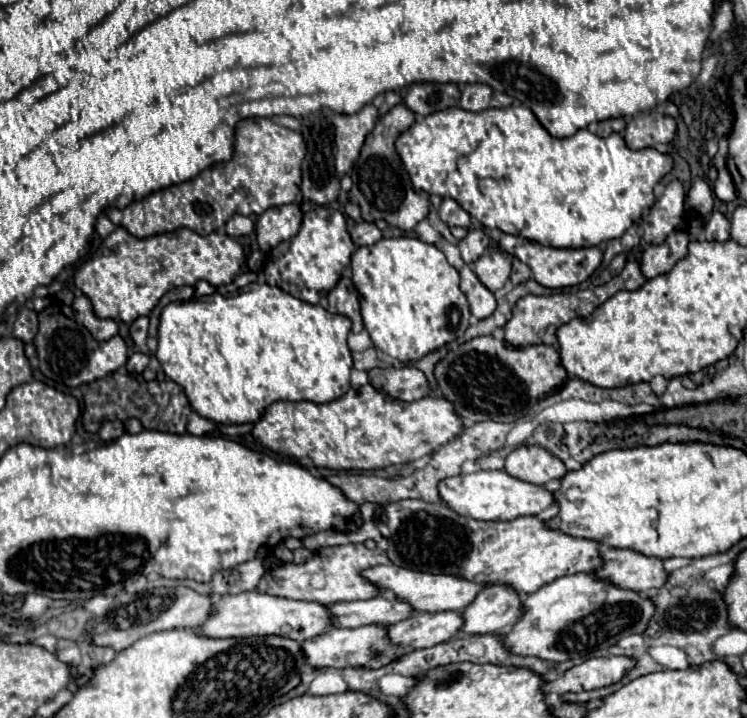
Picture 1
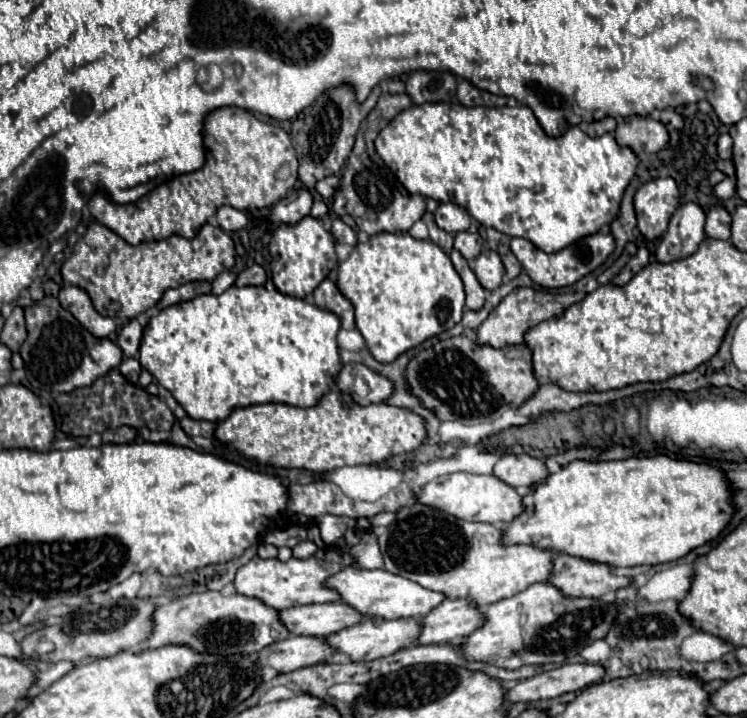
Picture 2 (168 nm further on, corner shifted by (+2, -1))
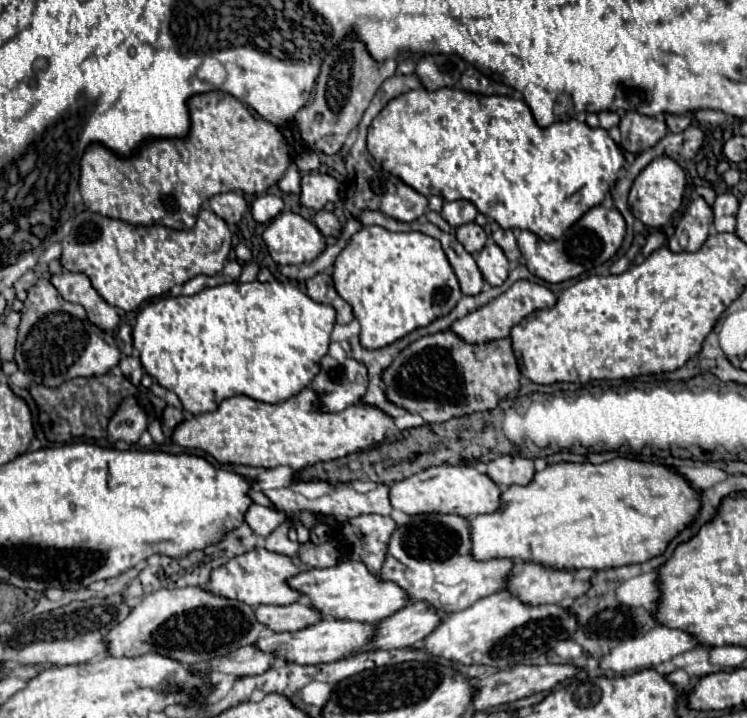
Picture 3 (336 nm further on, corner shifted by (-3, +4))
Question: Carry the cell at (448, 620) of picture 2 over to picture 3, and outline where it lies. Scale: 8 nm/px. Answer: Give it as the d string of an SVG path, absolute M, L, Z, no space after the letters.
M414 601L406 609L394 613L376 625L378 637L372 641L376 649L412 647L426 639L440 623L444 613L436 611L428 601Z

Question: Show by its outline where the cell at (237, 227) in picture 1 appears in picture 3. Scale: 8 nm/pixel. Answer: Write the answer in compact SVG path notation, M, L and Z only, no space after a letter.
M220 193L220 195L214 195L210 201L208 201L210 209L222 217L228 225L236 225L240 223L242 215L248 211L248 205L242 197L242 193Z

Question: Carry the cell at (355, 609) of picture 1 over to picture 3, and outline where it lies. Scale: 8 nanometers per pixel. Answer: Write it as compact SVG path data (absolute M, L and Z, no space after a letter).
M296 601L290 605L282 605L282 607L260 605L254 611L258 613L258 621L262 621L264 625L268 625L270 629L278 633L306 629L324 619L324 615L306 601Z

